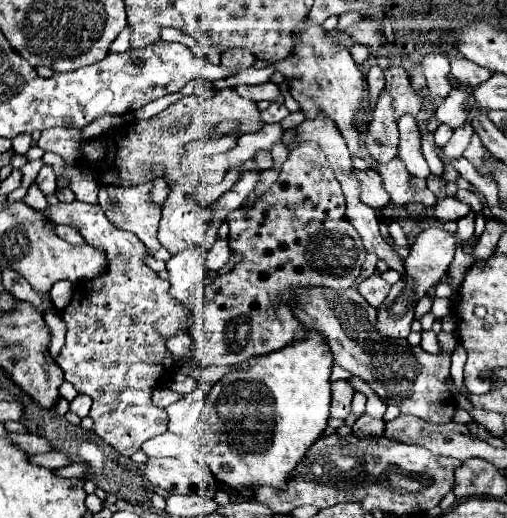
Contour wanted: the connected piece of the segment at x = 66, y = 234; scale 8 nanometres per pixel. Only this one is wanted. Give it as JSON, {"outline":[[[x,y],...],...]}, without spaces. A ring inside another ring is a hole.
{"outline":[[[58,225],[58,227],[56,227],[56,233],[58,233],[64,241],[68,241],[68,243],[72,243],[72,245],[84,245],[84,243],[86,243],[86,241],[84,241],[84,237],[80,235],[80,231],[78,231],[78,229],[74,229],[74,227]]]}

